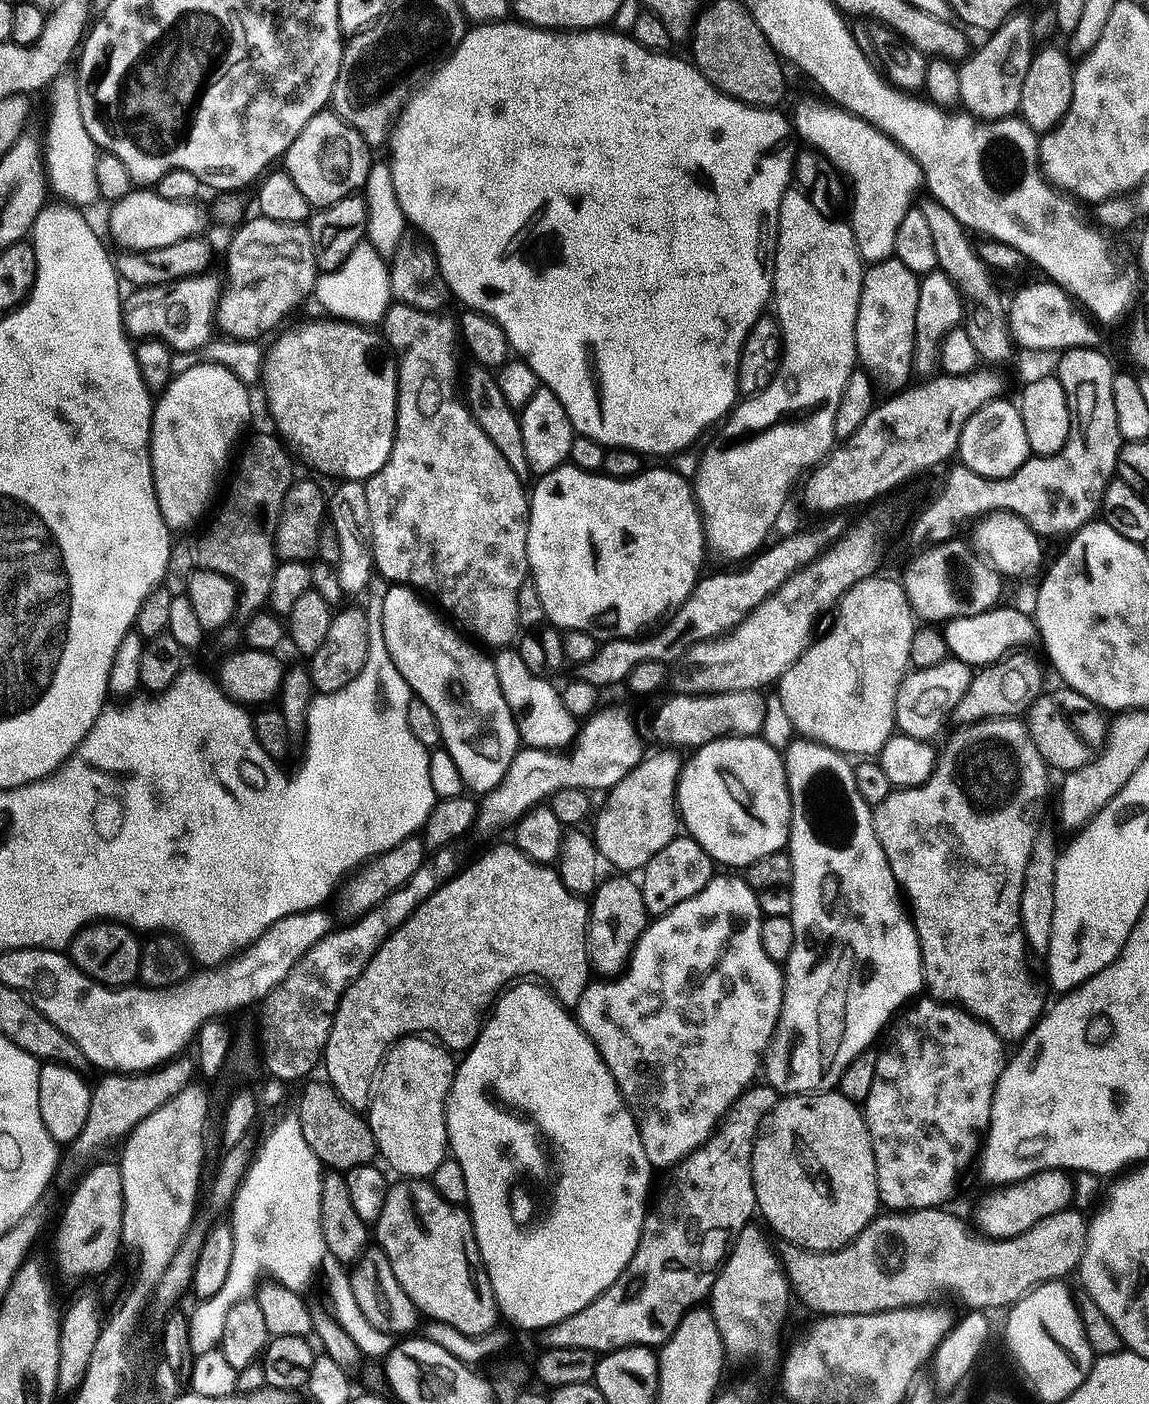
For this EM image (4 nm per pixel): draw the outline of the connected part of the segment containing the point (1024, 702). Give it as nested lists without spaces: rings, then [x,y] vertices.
[[[1031,651],[1014,652],[997,664],[994,670],[980,670],[973,675],[962,702],[954,713],[957,725],[981,724],[987,720],[1015,720],[1023,717],[1045,695],[1044,668],[1031,656]]]

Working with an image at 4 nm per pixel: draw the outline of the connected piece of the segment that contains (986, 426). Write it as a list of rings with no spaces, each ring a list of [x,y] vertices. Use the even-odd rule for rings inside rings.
[[[1008,398],[990,402],[970,422],[966,422],[966,430],[962,430],[958,460],[963,467],[969,468],[982,478],[997,480],[1010,478],[1032,456],[1030,438],[1026,438],[1026,422],[1022,422],[1022,414],[1015,403]]]

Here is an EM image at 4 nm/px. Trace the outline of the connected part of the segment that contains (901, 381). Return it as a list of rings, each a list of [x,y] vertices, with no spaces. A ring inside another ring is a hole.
[[[897,258],[873,264],[864,273],[856,327],[856,355],[859,367],[870,374],[881,393],[899,394],[913,383],[920,282],[921,277]]]

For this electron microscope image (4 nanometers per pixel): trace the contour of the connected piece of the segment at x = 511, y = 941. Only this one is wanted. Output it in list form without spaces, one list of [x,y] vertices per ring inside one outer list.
[[[500,844],[497,848],[490,849],[477,864],[472,864],[465,872],[463,869],[453,876],[425,904],[420,904],[418,910],[414,910],[412,917],[380,947],[378,954],[374,954],[370,966],[366,966],[366,970],[346,990],[336,1011],[328,1045],[324,1047],[322,1072],[328,1075],[325,1076],[327,1083],[332,1085],[332,1089],[342,1098],[342,1102],[350,1106],[353,1112],[364,1114],[369,1111],[374,1099],[374,1085],[395,1044],[407,1040],[409,1036],[428,1037],[435,1038],[453,1054],[468,1053],[474,1046],[474,1042],[478,1042],[496,1001],[500,999],[505,989],[517,982],[524,982],[529,978],[536,982],[543,982],[551,989],[556,999],[569,1010],[575,1009],[576,1005],[582,1002],[582,994],[586,994],[590,983],[588,975],[592,976],[594,972],[588,954],[589,905],[585,901],[583,904],[576,897],[577,893],[564,885],[564,880],[555,867],[532,861],[520,848],[508,844]]]

